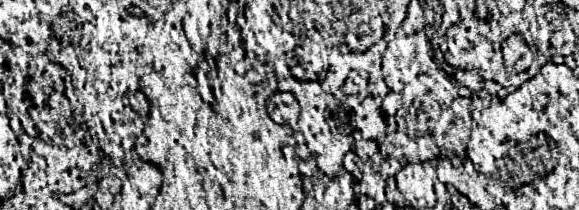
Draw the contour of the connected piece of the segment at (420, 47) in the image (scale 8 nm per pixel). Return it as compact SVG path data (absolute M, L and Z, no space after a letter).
M397 34L383 54L383 80L393 92L401 92L419 74L433 76L437 70L437 62L423 34Z

